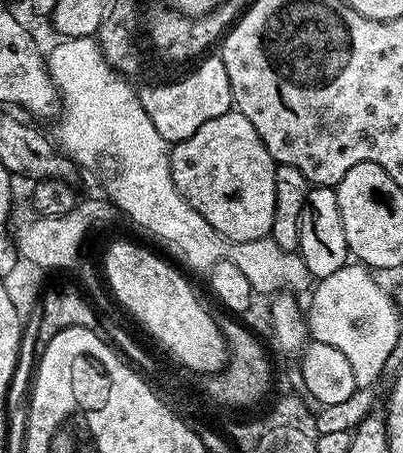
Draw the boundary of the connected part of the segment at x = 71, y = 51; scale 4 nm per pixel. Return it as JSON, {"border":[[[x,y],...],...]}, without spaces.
{"border":[[[63,38],[58,42],[62,43],[45,56],[46,68],[58,87],[60,100],[57,146],[79,168],[87,167],[98,174],[111,199],[107,200],[121,214],[123,211],[136,226],[167,243],[194,271],[206,273],[220,261],[232,261],[248,277],[248,285],[259,296],[305,292],[311,286],[310,274],[297,251],[280,249],[269,237],[243,243],[225,239],[188,205],[172,181],[171,144],[156,133],[152,117],[144,113],[144,105],[138,100],[138,91],[130,88],[131,80],[110,68],[97,38]]]}

